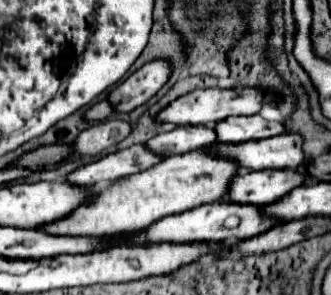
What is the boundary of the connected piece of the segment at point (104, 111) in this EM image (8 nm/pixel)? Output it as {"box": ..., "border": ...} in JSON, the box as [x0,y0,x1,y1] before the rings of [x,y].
{"box":[86,100,114,120],"border":[[[102,100],[102,102],[98,102],[98,104],[94,104],[92,108],[86,110],[88,120],[106,120],[112,114],[114,114],[114,106],[108,100]]]}

